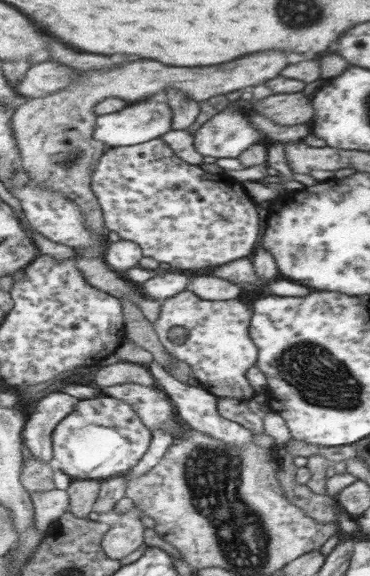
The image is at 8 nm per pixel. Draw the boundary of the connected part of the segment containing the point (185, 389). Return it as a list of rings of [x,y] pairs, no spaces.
[[[154,361],[149,365],[156,376],[157,383],[168,392],[171,400],[177,408],[177,417],[184,423],[191,425],[197,431],[203,431],[219,440],[224,440],[231,447],[246,447],[253,442],[253,431],[238,422],[225,418],[220,413],[219,397],[203,386],[191,386],[180,382],[172,376],[165,366]]]

